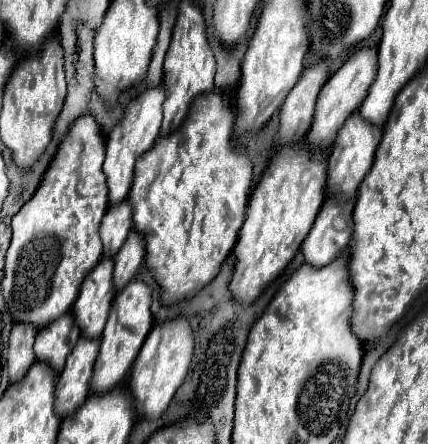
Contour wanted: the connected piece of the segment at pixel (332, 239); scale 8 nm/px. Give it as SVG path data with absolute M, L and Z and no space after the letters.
M334 197L324 201L312 231L302 243L308 265L324 267L346 249L352 237L352 207L352 201L340 205Z

